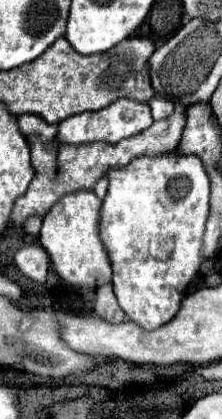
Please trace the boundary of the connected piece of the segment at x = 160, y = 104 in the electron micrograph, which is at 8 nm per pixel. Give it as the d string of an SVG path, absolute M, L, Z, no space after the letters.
M155 96L155 98L149 102L149 108L151 108L153 120L163 120L163 118L167 118L167 116L173 112L173 102Z

